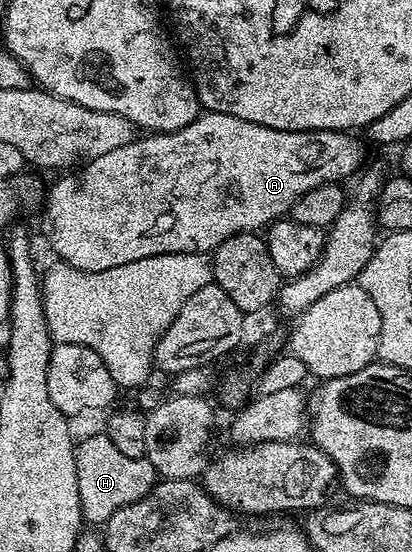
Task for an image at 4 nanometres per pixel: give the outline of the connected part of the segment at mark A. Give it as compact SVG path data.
M200 112L198 119L172 133L153 133L140 136L134 141L125 143L125 147L116 147L113 151L87 162L86 165L67 171L55 186L48 188L41 206L43 213L43 233L56 253L58 260L64 265L71 265L83 273L109 271L109 267L121 267L121 263L133 263L137 259L145 259L162 253L206 253L210 254L225 239L238 233L254 233L266 230L273 221L290 214L293 203L301 199L309 191L322 185L333 185L346 182L346 177L354 178L364 168L363 145L358 136L347 131L277 131L269 127L261 127L257 123L249 123L245 119L237 119L233 115Z

